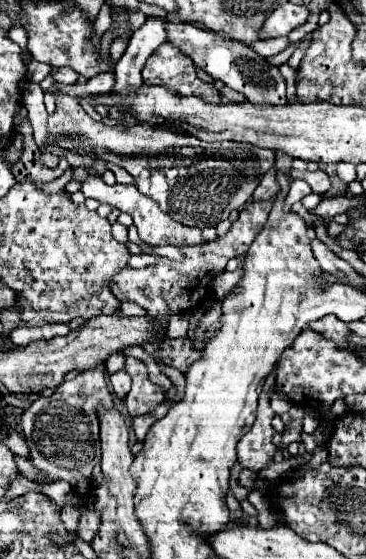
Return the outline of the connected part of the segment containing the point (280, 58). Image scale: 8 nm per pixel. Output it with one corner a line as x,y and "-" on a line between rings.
304,39
298,41
295,44
289,44
287,48
285,48
282,52
278,53
275,56
268,58
268,62
270,64
274,64
274,66
280,67
282,64
287,63
289,58
292,56
292,53
300,46

